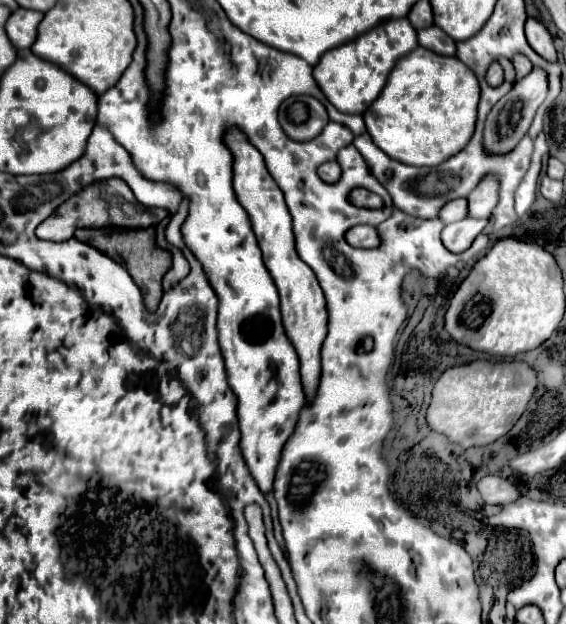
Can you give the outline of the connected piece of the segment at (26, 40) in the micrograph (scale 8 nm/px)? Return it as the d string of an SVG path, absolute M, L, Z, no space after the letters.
M16 9L10 15L10 19L6 21L6 33L16 49L26 49L36 41L36 29L42 17L44 13L28 9Z

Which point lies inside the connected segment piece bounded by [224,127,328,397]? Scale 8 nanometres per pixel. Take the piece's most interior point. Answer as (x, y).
(303, 307)

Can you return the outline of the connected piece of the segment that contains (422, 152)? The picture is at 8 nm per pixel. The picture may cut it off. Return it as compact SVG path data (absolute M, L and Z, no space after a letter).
M416 47L390 71L378 101L362 115L374 145L388 157L414 167L434 167L464 149L476 125L480 87L474 73L456 57Z

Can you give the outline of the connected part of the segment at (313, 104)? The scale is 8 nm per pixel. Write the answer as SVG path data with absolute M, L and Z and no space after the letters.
M294 95L280 105L278 121L290 139L310 141L328 123L328 113L316 97Z

